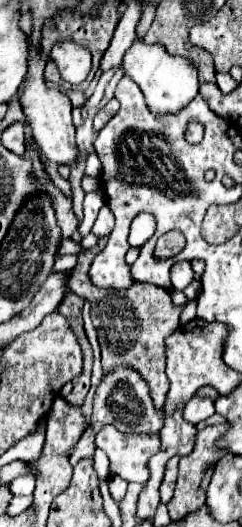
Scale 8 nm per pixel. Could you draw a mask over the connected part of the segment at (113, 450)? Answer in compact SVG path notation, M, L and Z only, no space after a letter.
M107 424L99 430L95 446L109 456L109 470L127 482L147 482L151 472L147 462L159 452L159 434L123 434Z

